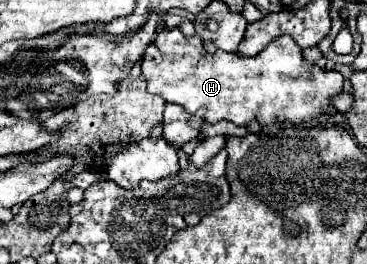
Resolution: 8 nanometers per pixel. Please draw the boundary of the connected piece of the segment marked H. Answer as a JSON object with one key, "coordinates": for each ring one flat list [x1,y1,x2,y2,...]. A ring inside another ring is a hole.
{"coordinates":[[179,28,157,34,143,56,141,76,147,80,149,92,163,96,165,102,179,104,191,114,205,108,203,120,207,124,219,120,233,124,249,124,251,120,259,120,259,124,303,124,317,118,323,110,329,110,329,98,343,88,343,76,305,62,291,36,275,38,259,56,241,58,239,54,221,50,209,54,197,34,183,36]]}

